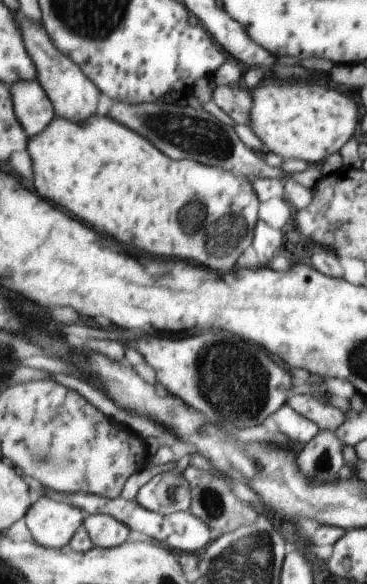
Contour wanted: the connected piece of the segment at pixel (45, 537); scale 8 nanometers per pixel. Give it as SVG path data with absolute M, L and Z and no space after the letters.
M42 496L27 512L25 522L37 544L45 548L58 549L69 544L79 528L83 527L85 518L81 516L81 510L77 510L77 507L73 508L69 503L59 502L59 498L51 500Z

